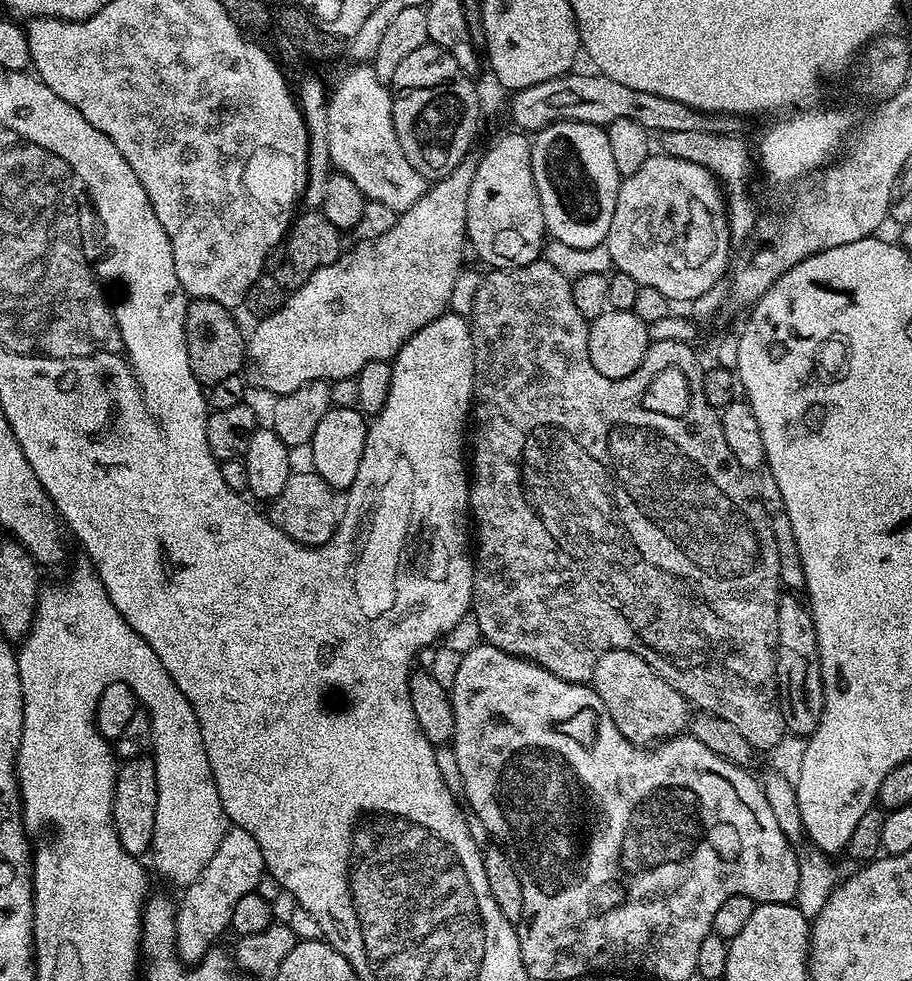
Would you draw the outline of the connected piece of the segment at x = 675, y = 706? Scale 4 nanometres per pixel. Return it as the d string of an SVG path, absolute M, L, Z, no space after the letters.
M612 649L602 654L594 666L590 684L598 698L602 698L610 718L614 718L614 726L622 730L631 744L655 746L661 740L681 735L689 727L690 705L683 694L635 652Z

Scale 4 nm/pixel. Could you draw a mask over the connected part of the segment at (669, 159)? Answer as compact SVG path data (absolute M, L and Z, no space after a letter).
M650 154L639 170L634 170L634 174L620 181L618 202L614 206L614 218L610 218L606 243L615 271L630 274L630 278L634 278L640 286L650 286L666 294L669 302L698 299L706 290L721 283L730 266L728 255L734 252L720 180L698 162L665 154Z

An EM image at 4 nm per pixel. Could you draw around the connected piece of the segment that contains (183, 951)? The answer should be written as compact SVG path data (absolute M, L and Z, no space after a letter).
M232 826L222 838L214 858L210 858L210 863L206 865L206 870L194 878L192 884L183 889L184 897L179 897L176 910L176 953L185 962L199 962L217 943L216 939L232 926L232 915L234 906L238 906L238 898L250 894L256 890L258 882L265 876L266 869L262 850L246 830Z

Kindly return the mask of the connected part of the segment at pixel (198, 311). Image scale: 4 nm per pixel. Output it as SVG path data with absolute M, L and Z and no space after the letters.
M193 299L186 310L186 354L190 354L190 370L202 386L211 386L222 382L222 378L237 375L246 364L246 336L240 333L236 320L229 309L218 302Z

